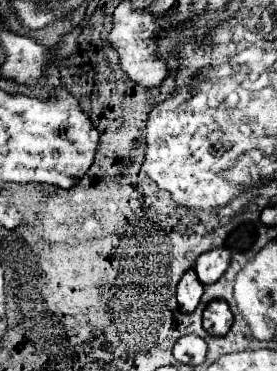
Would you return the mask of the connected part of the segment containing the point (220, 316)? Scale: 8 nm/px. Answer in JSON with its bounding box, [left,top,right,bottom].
[204,300,232,336]

